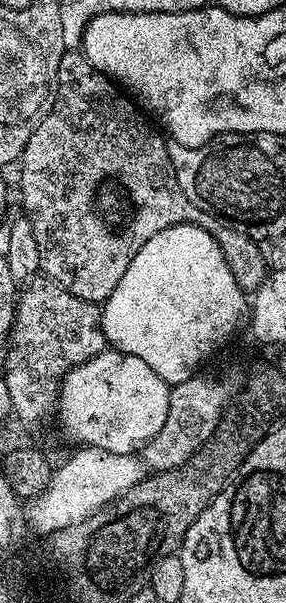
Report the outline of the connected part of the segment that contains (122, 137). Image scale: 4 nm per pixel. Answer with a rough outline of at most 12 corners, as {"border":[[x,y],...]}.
{"border":[[80,52],[21,153],[44,277],[103,304],[172,226],[241,290],[251,236],[187,200],[166,139]]}

